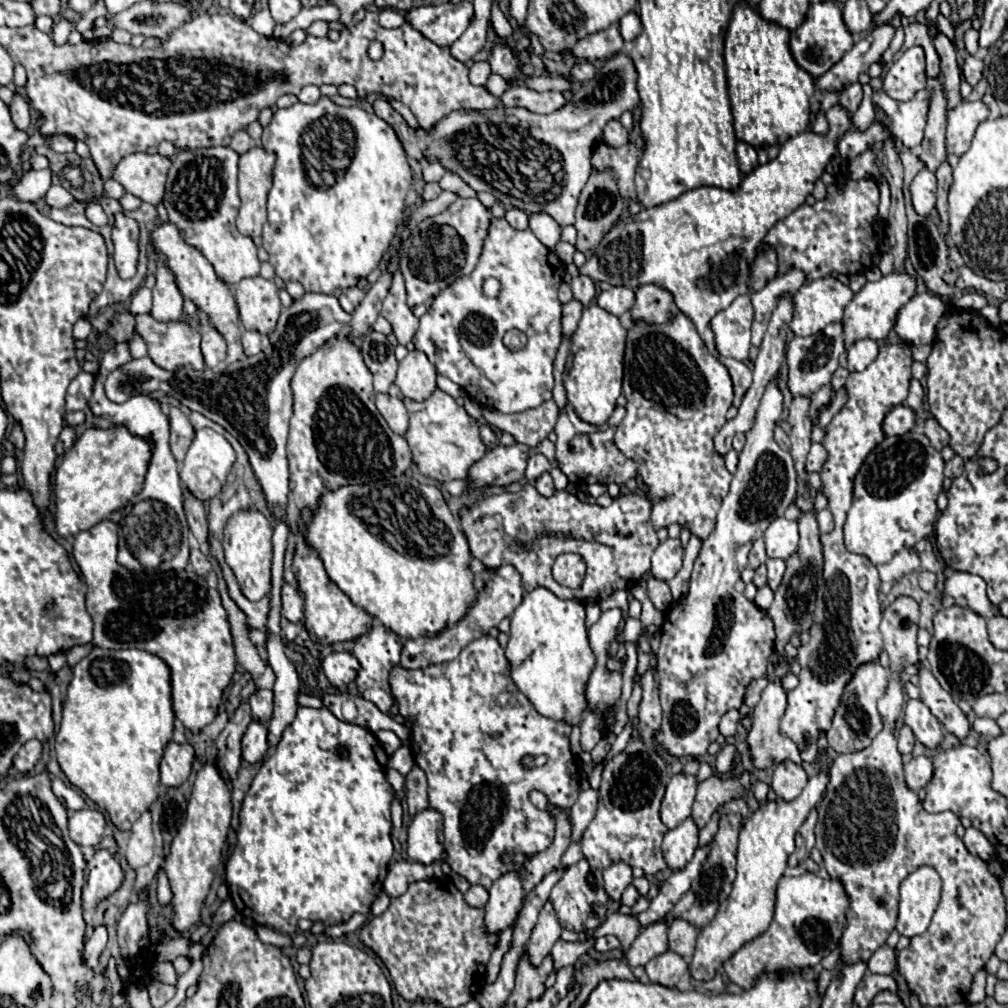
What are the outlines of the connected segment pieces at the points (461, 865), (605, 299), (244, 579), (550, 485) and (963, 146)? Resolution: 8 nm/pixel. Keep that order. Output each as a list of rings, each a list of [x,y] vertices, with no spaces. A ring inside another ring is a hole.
[[[488,634],[470,642],[450,662],[420,670],[394,666],[388,682],[398,712],[412,722],[412,756],[416,766],[420,766],[428,778],[430,808],[442,814],[446,836],[444,846],[450,868],[464,876],[470,884],[480,884],[488,890],[494,880],[508,872],[508,864],[502,862],[504,854],[518,852],[524,856],[534,856],[546,850],[554,840],[554,818],[548,812],[540,812],[530,802],[530,792],[540,790],[546,794],[550,804],[560,808],[570,808],[576,802],[580,764],[570,752],[568,736],[572,728],[536,712],[530,700],[512,682],[502,646]],[[540,754],[550,756],[544,766],[522,766],[524,756]],[[480,786],[492,786],[494,794],[488,790],[484,796],[476,796],[474,790]]]
[[[612,286],[606,292],[600,292],[596,296],[596,302],[600,308],[604,308],[606,312],[614,314],[614,316],[622,316],[626,310],[630,312],[632,302],[634,302],[634,290],[626,288],[626,286]]]
[[[242,510],[230,516],[224,528],[226,562],[234,570],[242,594],[248,600],[260,600],[270,592],[270,562],[272,562],[272,526],[258,510]]]
[[[546,472],[542,474],[538,480],[536,480],[536,490],[542,494],[542,496],[552,496],[556,490],[554,490],[554,482],[552,482],[552,476]]]
[[[960,102],[946,118],[946,150],[962,156],[972,142],[976,126],[988,118],[988,108],[982,102]]]

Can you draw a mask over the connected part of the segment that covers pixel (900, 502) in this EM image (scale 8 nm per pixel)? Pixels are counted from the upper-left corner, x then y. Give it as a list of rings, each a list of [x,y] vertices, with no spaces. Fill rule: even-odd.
[[[922,432],[886,436],[862,462],[854,478],[854,498],[844,522],[844,544],[866,556],[874,566],[886,564],[904,548],[930,536],[938,516],[936,498],[942,490],[944,460]]]

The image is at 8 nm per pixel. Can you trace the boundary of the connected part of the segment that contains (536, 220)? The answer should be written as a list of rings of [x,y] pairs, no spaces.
[[[532,214],[530,216],[530,230],[534,232],[534,236],[546,246],[546,248],[554,248],[556,242],[560,242],[560,226],[544,214]]]

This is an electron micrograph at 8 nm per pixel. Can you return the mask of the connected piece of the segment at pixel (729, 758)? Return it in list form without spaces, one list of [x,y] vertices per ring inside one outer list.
[[[725,744],[716,756],[715,769],[717,774],[725,774],[731,769],[736,746]]]

